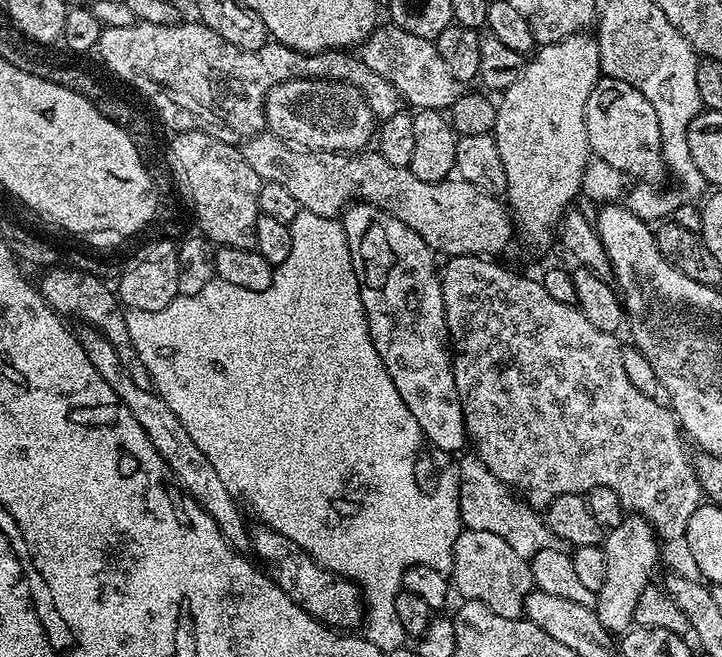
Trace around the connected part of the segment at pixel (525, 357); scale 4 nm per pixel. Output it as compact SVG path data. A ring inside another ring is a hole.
M615 335L602 342L604 344L602 352L596 352L590 340L588 354L576 354L576 352L570 354L570 350L566 350L566 356L558 356L558 358L538 356L538 344L522 344L522 336L456 336L453 340L458 340L458 344L464 344L464 348L459 348L454 353L452 364L460 409L464 415L464 431L471 447L489 468L489 473L494 478L519 493L529 507L535 510L547 509L561 498L576 498L581 494L589 494L588 492L594 491L595 488L609 488L620 499L625 513L635 514L641 516L643 520L649 520L661 541L684 540L684 531L690 522L690 514L694 514L694 510L698 510L702 503L702 491L699 478L696 476L695 463L690 456L688 460L688 452L684 449L686 440L671 407L665 406L659 399L651 400L646 394L642 394L634 383L630 382L630 377L626 374L622 364L622 344Z

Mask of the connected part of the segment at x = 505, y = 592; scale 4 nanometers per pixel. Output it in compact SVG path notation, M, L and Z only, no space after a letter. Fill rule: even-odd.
M486 530L461 531L454 542L450 580L464 600L482 602L494 610L494 614L502 614L502 618L511 620L524 616L526 598L534 591L531 563L519 557L498 534L487 533Z

